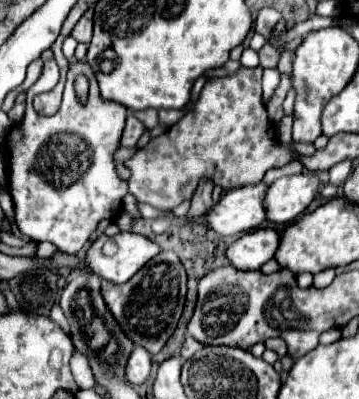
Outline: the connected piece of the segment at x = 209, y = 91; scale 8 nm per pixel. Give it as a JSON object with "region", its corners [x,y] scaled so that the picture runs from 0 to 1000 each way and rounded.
{"region":[[[666,170],[660,185],[627,195],[588,195],[543,261],[493,311],[482,311],[460,336],[432,341],[415,351],[409,366],[382,371],[382,381],[348,406],[359,421],[359,481],[387,501],[409,506],[443,526],[482,526],[510,501],[526,501],[543,481],[549,451],[560,441],[582,441],[599,461],[621,466],[627,476],[727,456],[738,431],[755,421],[783,421],[811,406],[811,366],[788,366],[772,356],[766,321],[744,296],[744,281],[727,256],[727,185],[733,170]]]}

